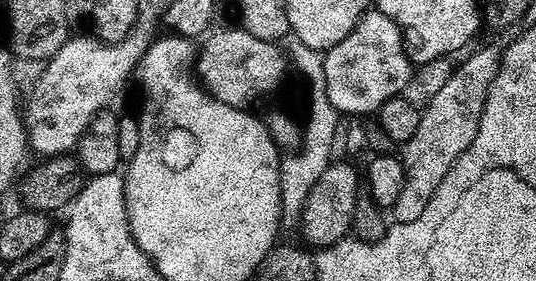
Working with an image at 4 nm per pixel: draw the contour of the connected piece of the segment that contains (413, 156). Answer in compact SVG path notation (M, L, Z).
M497 35L490 45L477 49L461 66L452 70L447 83L421 109L419 128L411 139L403 142L403 160L405 178L403 192L395 199L391 210L392 220L396 223L411 223L419 219L419 214L427 208L431 195L435 195L435 187L443 183L443 175L451 171L455 159L471 147L475 139L475 131L479 131L479 119L483 115L483 107L487 103L487 91L499 71L502 52L507 48L510 38Z

